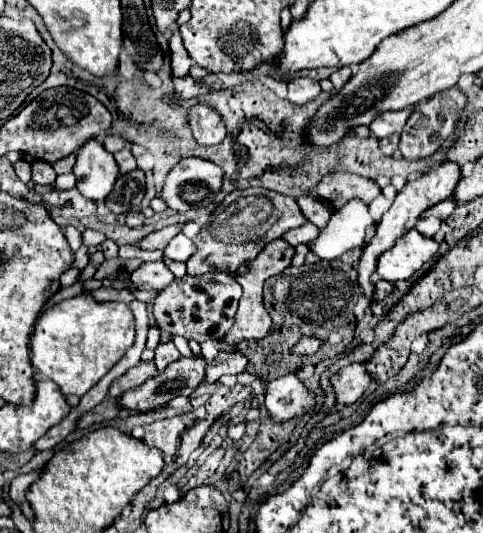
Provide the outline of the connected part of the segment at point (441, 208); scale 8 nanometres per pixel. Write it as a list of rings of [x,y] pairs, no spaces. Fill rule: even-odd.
[[[449,198],[443,202],[436,204],[436,208],[430,208],[430,210],[428,210],[424,216],[428,216],[428,214],[436,214],[436,216],[438,216],[438,214],[442,214],[442,216],[448,216],[448,214],[452,214],[456,207],[456,202],[453,199]]]

